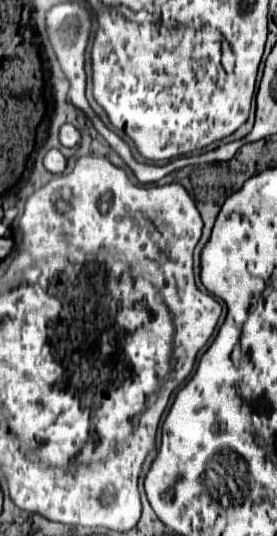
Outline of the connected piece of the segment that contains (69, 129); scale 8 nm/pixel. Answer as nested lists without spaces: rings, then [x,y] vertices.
[[[64,124],[60,128],[60,142],[62,142],[62,146],[74,146],[74,144],[78,144],[78,140],[80,140],[80,132],[78,132],[76,126]]]

